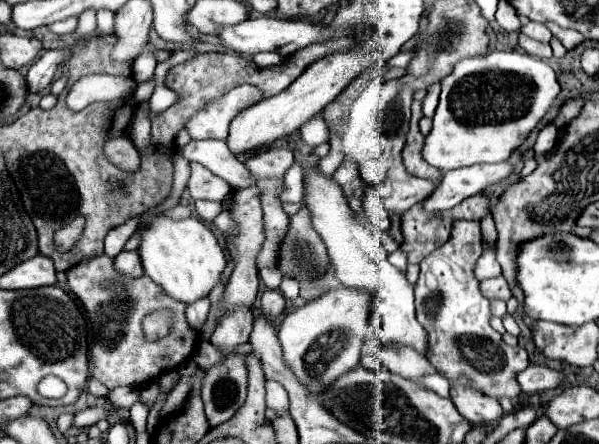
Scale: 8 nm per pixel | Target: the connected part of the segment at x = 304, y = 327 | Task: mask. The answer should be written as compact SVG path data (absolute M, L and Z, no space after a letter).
M335 285L317 299L285 315L279 327L283 357L311 395L319 395L341 373L359 365L361 345L369 333L369 297L357 289Z

